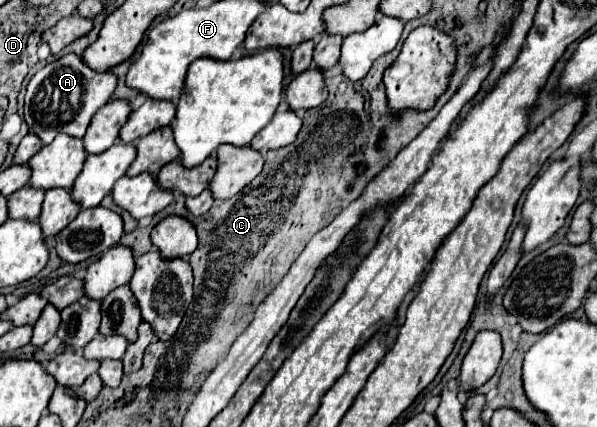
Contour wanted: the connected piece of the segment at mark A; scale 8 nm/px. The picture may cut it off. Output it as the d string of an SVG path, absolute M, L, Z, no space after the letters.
M75 53L45 65L27 83L23 119L29 125L29 133L35 133L43 145L49 145L57 133L81 139L93 113L111 99L115 85L117 77L113 73L93 73Z

